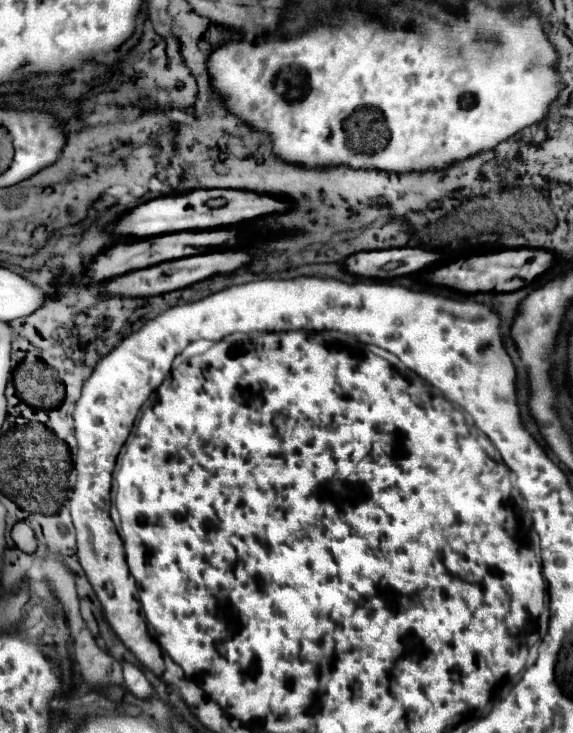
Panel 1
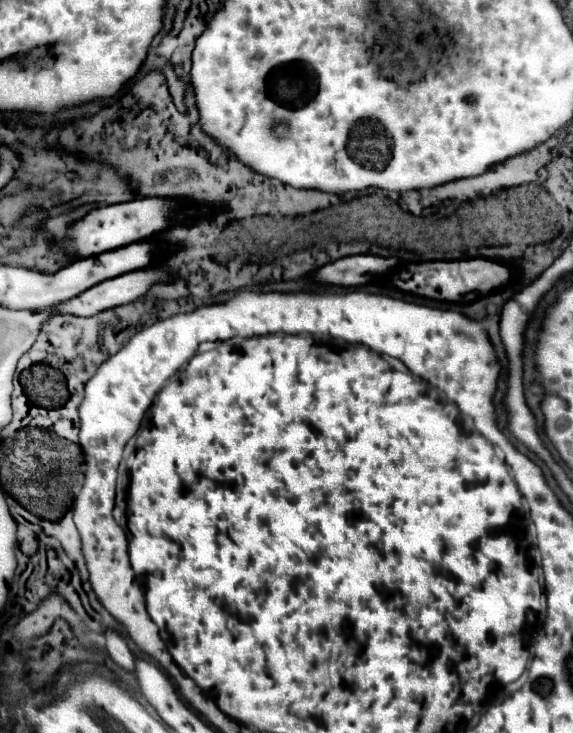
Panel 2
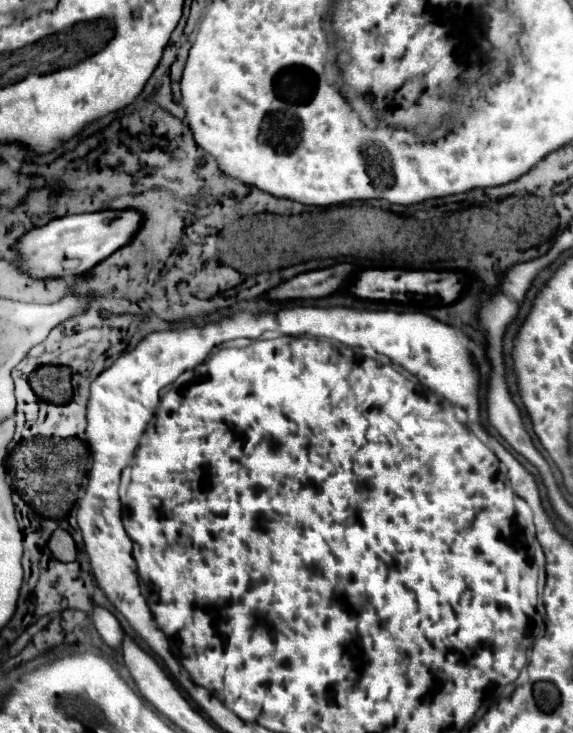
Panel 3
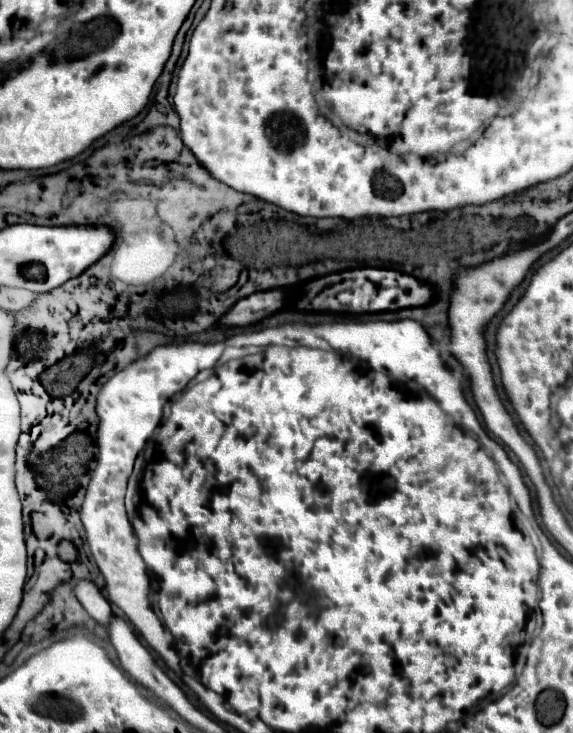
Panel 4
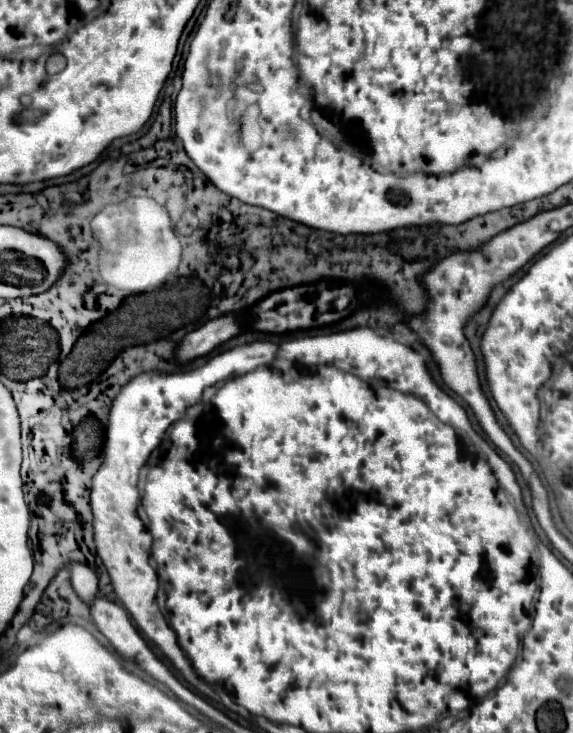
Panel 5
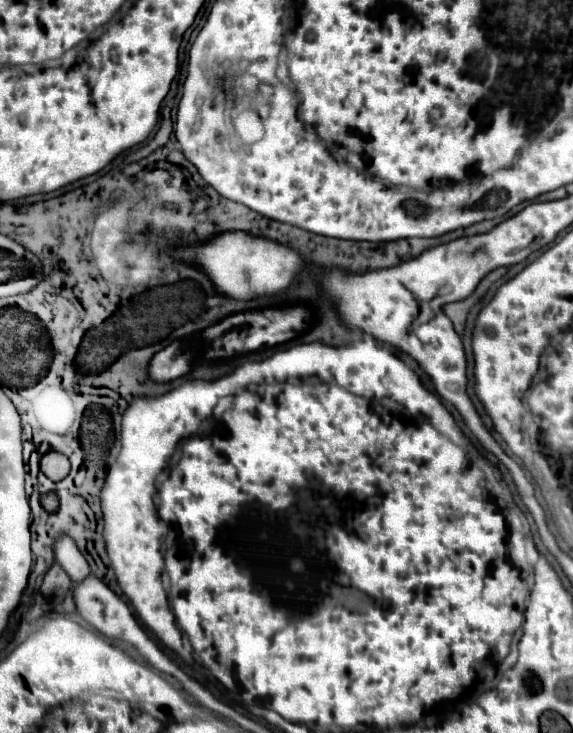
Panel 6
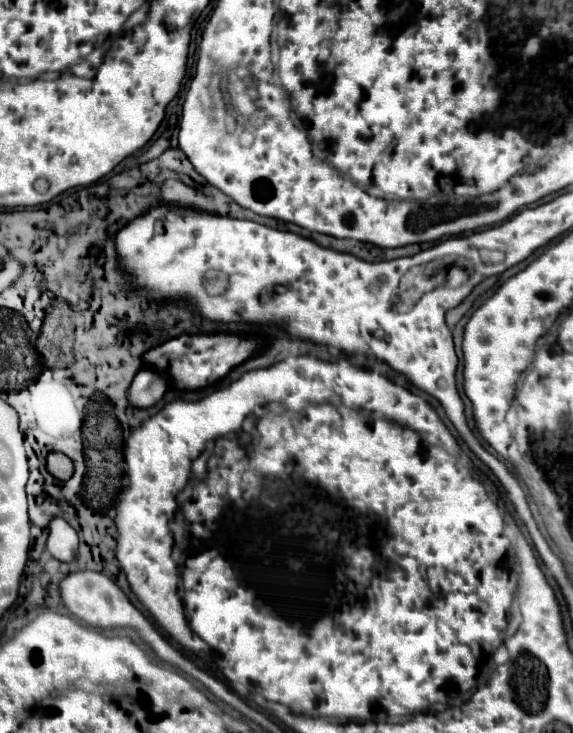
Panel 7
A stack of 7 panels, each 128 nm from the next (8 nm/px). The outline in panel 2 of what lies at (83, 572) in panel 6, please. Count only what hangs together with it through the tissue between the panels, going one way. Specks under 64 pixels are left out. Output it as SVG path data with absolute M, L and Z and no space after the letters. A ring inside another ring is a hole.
M106 632L106 650L108 650L108 654L112 656L112 660L114 660L118 666L122 666L124 670L128 670L128 672L132 672L132 674L136 672L136 660L134 660L134 656L130 654L126 642L124 642L118 634Z

